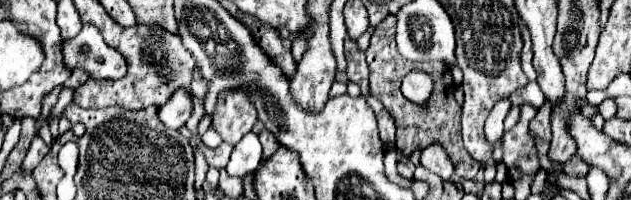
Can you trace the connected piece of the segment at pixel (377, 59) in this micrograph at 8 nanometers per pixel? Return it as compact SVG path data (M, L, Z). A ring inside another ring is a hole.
M386 16L378 24L378 28L370 40L370 46L366 50L366 60L368 60L368 70L370 70L370 94L386 106L386 110L390 112L390 116L396 122L396 148L404 156L410 156L414 150L424 150L430 144L440 144L446 150L446 154L450 156L456 176L460 176L464 180L476 178L480 164L470 158L470 154L466 152L466 148L462 144L462 134L460 134L462 106L454 100L454 82L450 76L448 76L448 90L446 90L446 80L444 80L446 66L440 66L440 68L436 64L424 66L420 62L410 62L410 60L402 58L400 52L396 50L394 34L396 34L396 16ZM410 70L426 70L434 78L434 92L430 96L430 104L428 104L426 112L422 112L418 106L408 102L400 92L400 82Z

